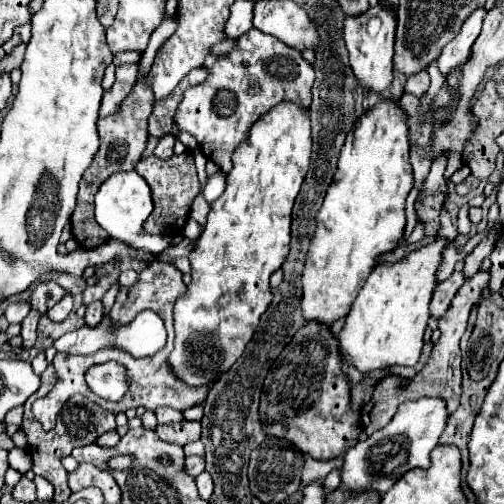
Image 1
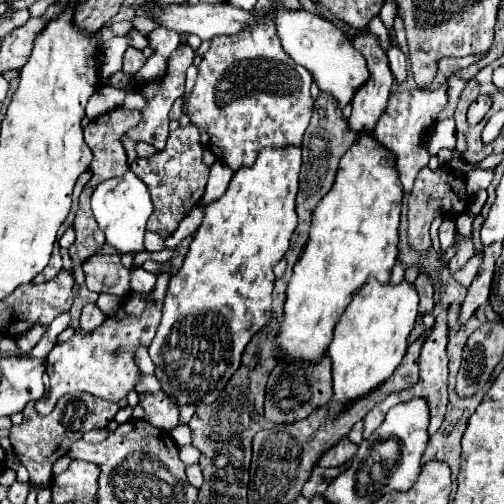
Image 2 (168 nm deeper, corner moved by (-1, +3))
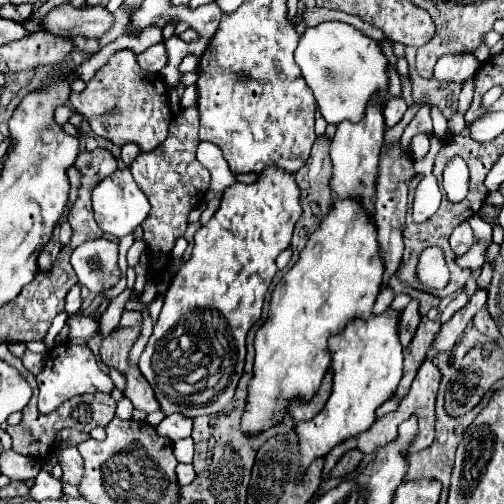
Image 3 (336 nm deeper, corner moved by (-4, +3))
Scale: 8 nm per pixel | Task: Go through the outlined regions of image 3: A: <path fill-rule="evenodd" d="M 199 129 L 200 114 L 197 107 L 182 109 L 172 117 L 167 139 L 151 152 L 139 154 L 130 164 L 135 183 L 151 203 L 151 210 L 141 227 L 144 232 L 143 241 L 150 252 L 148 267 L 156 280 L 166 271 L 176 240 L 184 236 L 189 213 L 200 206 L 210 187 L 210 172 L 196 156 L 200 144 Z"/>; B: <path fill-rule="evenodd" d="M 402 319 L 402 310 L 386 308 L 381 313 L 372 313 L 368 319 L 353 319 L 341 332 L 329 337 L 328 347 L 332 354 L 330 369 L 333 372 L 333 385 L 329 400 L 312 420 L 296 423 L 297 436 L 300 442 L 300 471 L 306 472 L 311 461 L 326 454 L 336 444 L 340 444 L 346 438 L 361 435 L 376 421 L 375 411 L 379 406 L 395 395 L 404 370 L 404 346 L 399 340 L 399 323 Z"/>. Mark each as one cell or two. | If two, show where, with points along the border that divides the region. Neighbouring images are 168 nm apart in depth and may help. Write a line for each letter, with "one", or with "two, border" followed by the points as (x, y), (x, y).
A: one
B: one

